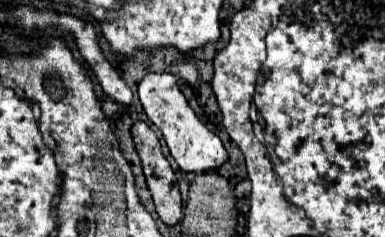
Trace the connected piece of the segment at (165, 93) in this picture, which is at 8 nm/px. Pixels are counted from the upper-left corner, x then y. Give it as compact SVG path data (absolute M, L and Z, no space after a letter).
M148 74L140 84L138 84L138 96L144 106L144 112L148 114L150 122L162 132L168 150L180 170L184 172L210 172L218 170L228 162L228 152L222 144L222 140L210 132L194 114L190 104L186 102L184 94L180 92L176 78L172 74Z

